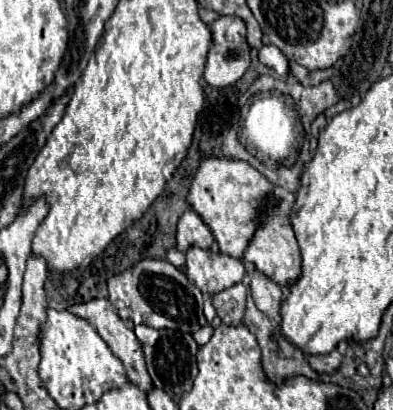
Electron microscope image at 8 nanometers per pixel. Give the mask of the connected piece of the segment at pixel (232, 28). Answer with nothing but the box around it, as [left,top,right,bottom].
[204,17,250,87]

